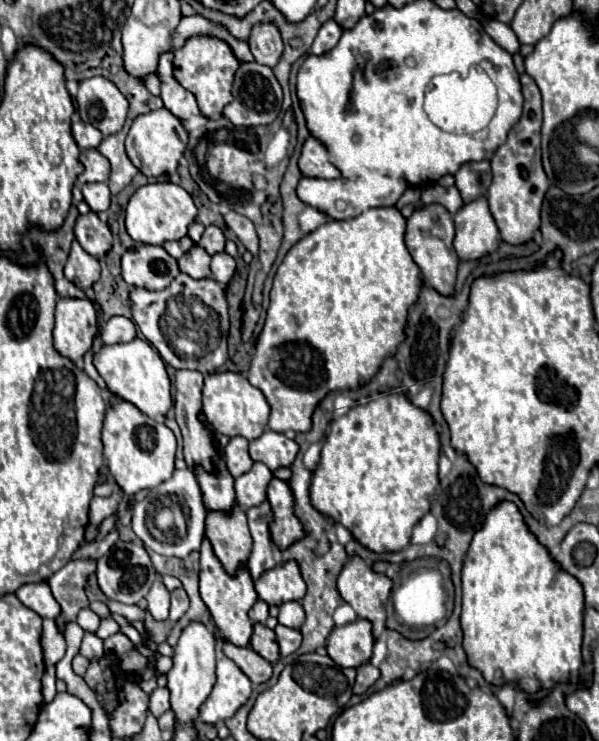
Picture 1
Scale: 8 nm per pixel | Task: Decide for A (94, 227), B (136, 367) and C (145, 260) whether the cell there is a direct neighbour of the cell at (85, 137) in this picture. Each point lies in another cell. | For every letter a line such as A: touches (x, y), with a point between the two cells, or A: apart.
A: apart
B: apart
C: apart

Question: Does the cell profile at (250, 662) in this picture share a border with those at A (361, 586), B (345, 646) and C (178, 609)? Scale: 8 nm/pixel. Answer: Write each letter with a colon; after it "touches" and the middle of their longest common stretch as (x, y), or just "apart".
A: apart
B: apart
C: apart

